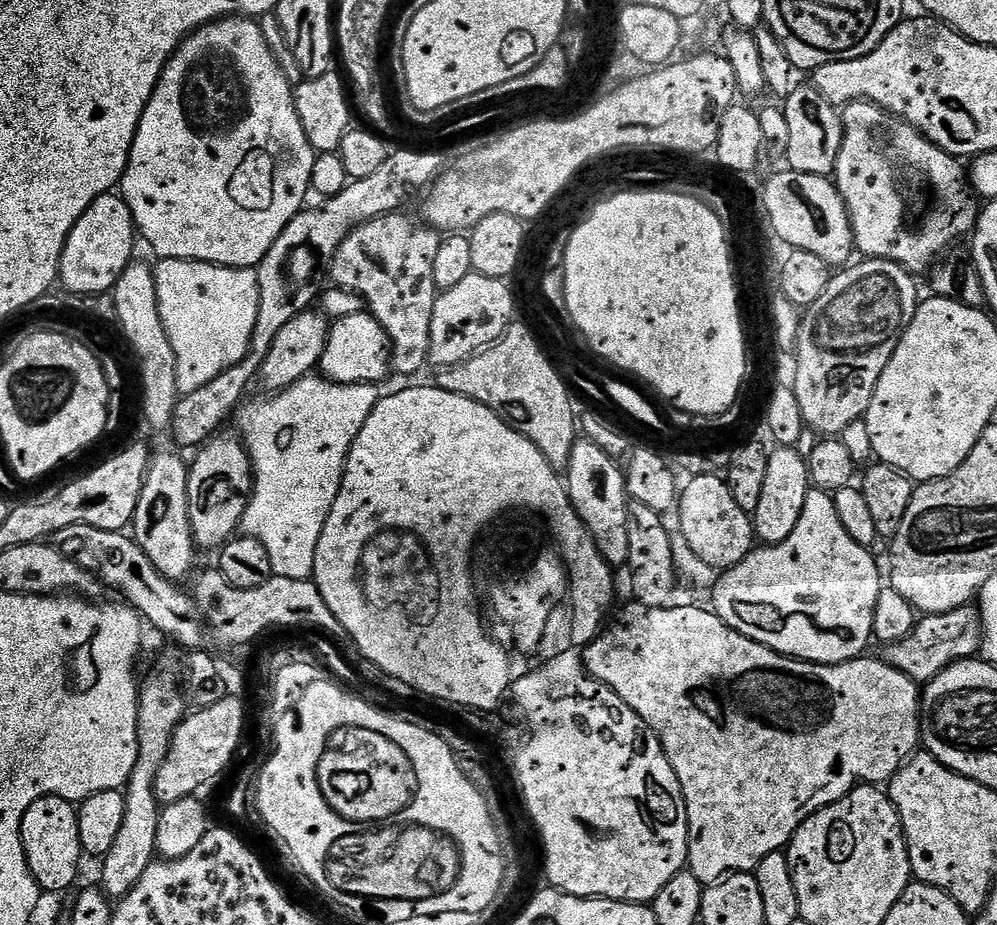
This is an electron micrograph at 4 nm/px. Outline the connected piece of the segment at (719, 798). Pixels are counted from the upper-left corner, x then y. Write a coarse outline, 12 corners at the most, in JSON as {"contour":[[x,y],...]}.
{"contour":[[629,602],[583,649],[687,871],[755,873],[921,747],[921,685]]}

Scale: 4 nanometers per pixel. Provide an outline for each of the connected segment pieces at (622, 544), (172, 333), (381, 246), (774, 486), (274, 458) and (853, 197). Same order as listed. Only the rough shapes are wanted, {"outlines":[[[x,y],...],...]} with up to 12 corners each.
{"outlines":[[[592,440],[570,454],[566,487],[604,561],[627,565],[625,469]],[[155,265],[188,393],[252,347],[256,268]],[[403,211],[332,255],[392,344],[391,371],[429,363],[442,236]],[[773,447],[752,516],[764,546],[786,542],[809,491],[807,459]],[[309,374],[239,409],[243,535],[312,580],[381,395]],[[868,100],[834,183],[861,257],[927,273],[981,205],[959,159]]]}

